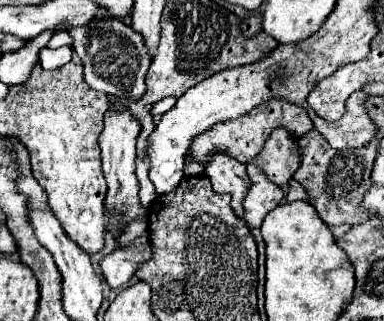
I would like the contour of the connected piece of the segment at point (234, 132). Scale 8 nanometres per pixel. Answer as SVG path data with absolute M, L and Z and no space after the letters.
M271 97L267 103L261 103L259 107L255 107L255 111L249 111L247 115L235 119L235 121L225 121L225 123L217 123L215 127L203 131L201 135L197 135L189 149L187 149L187 155L195 161L195 163L201 163L201 165L207 165L211 155L215 153L225 153L241 163L249 163L261 149L263 149L263 143L267 139L267 135L275 129L275 127L287 127L291 131L291 135L295 139L299 139L301 135L305 135L307 131L313 129L313 123L307 115L307 111L299 105L293 105L289 101L283 101L283 99L275 99Z

